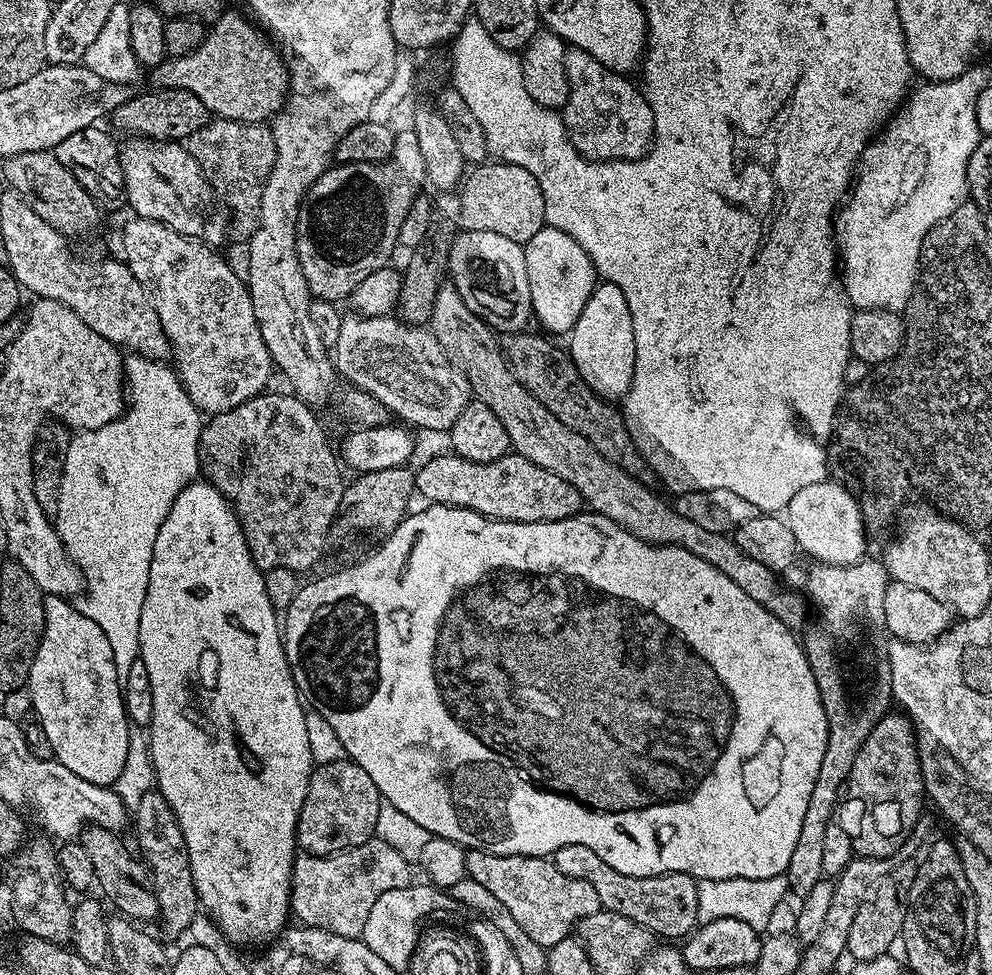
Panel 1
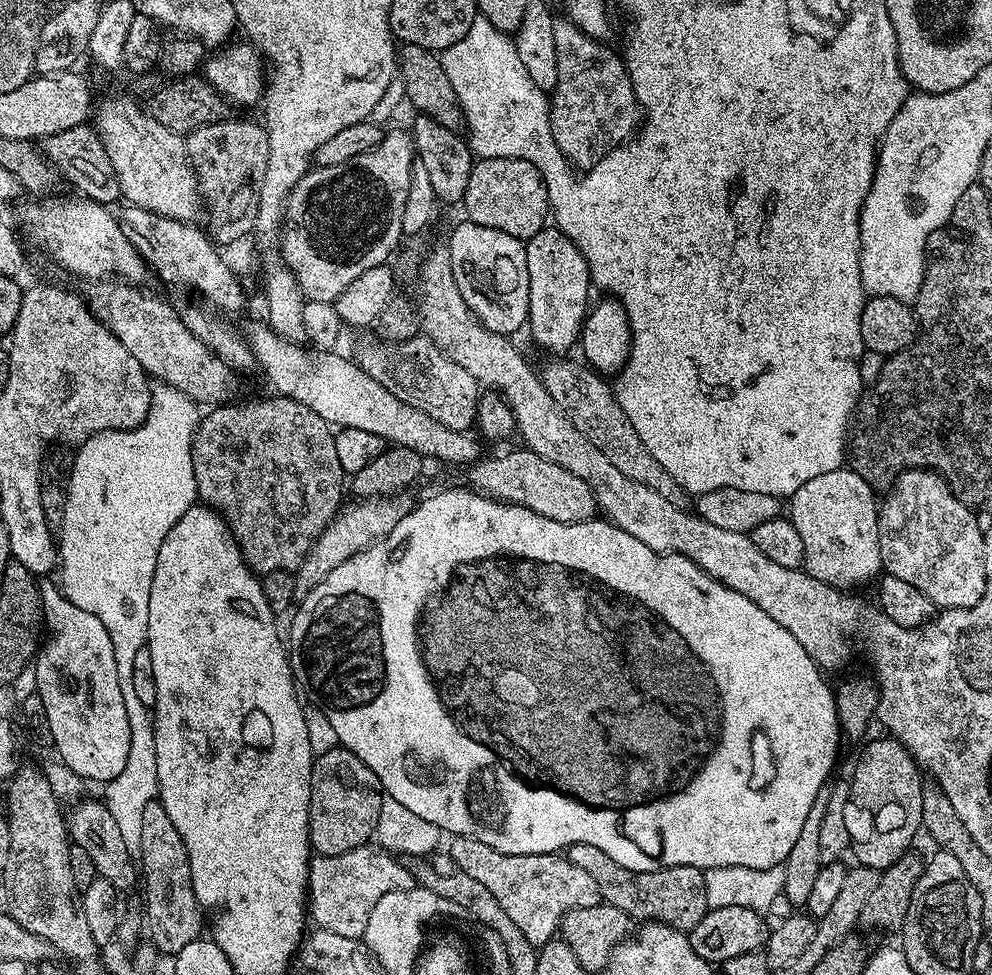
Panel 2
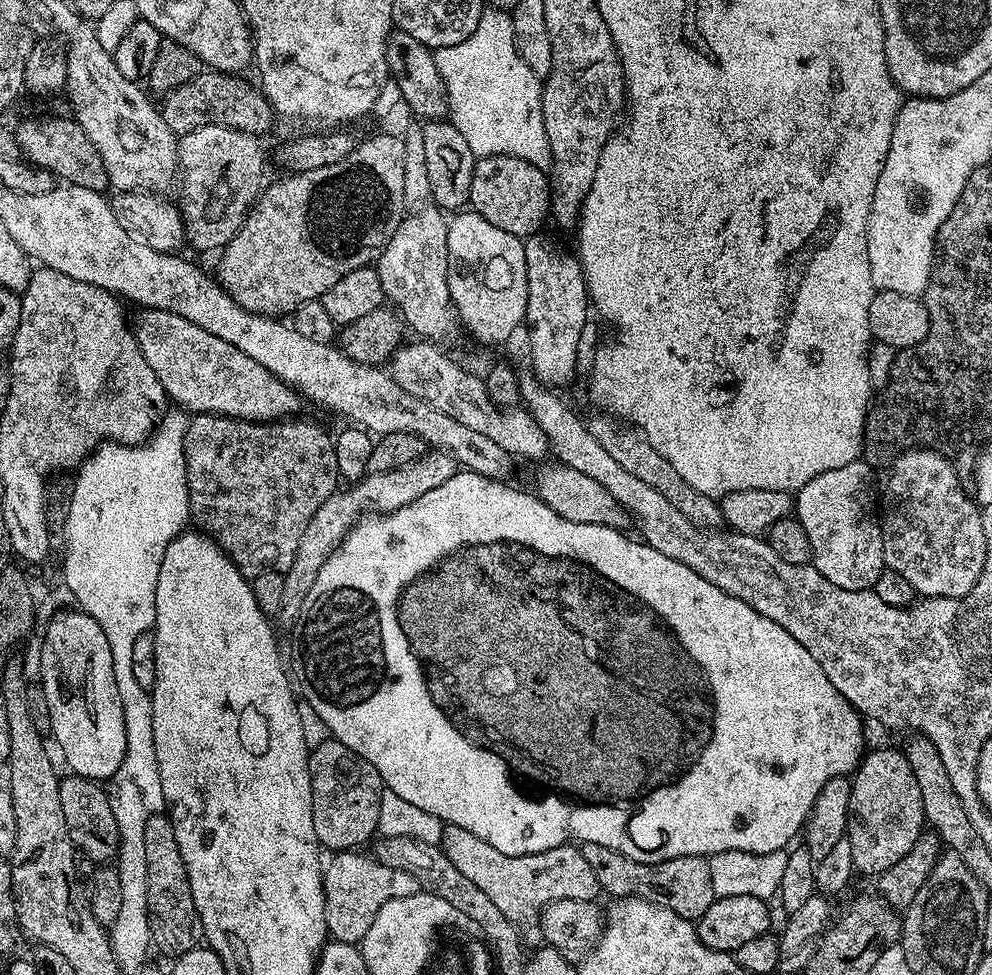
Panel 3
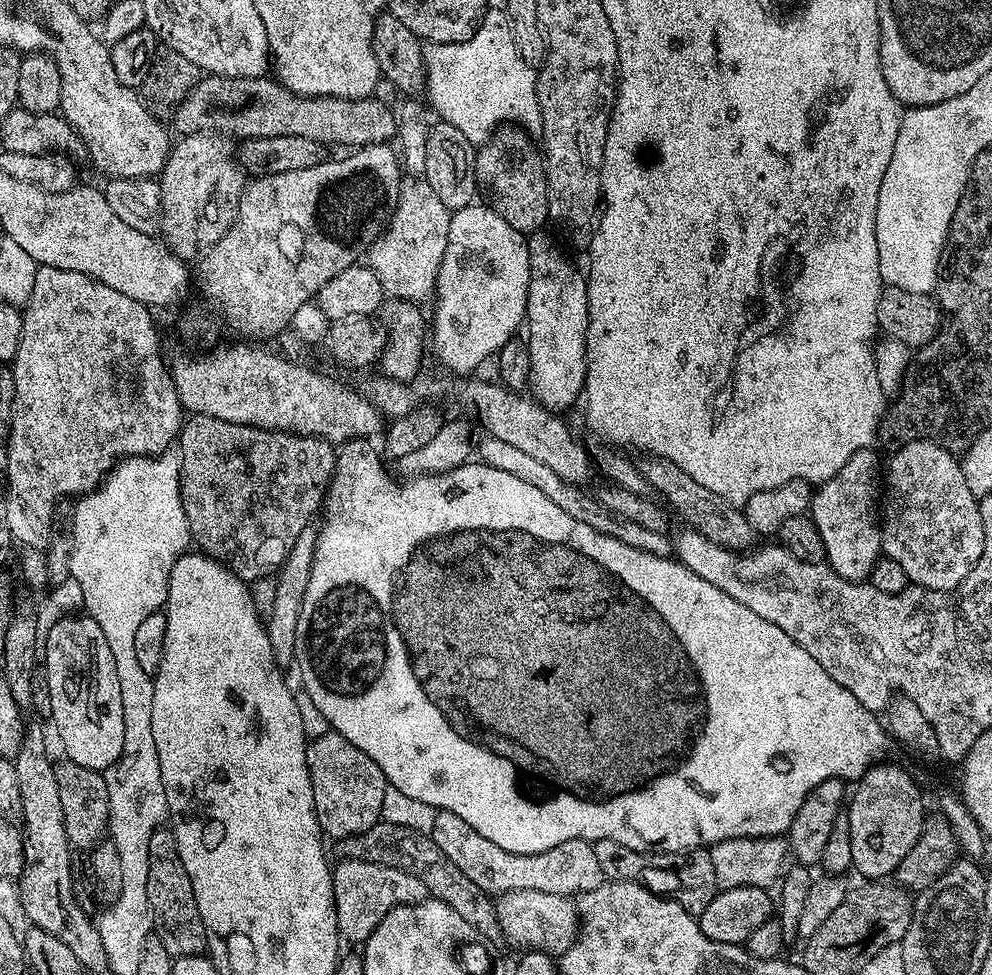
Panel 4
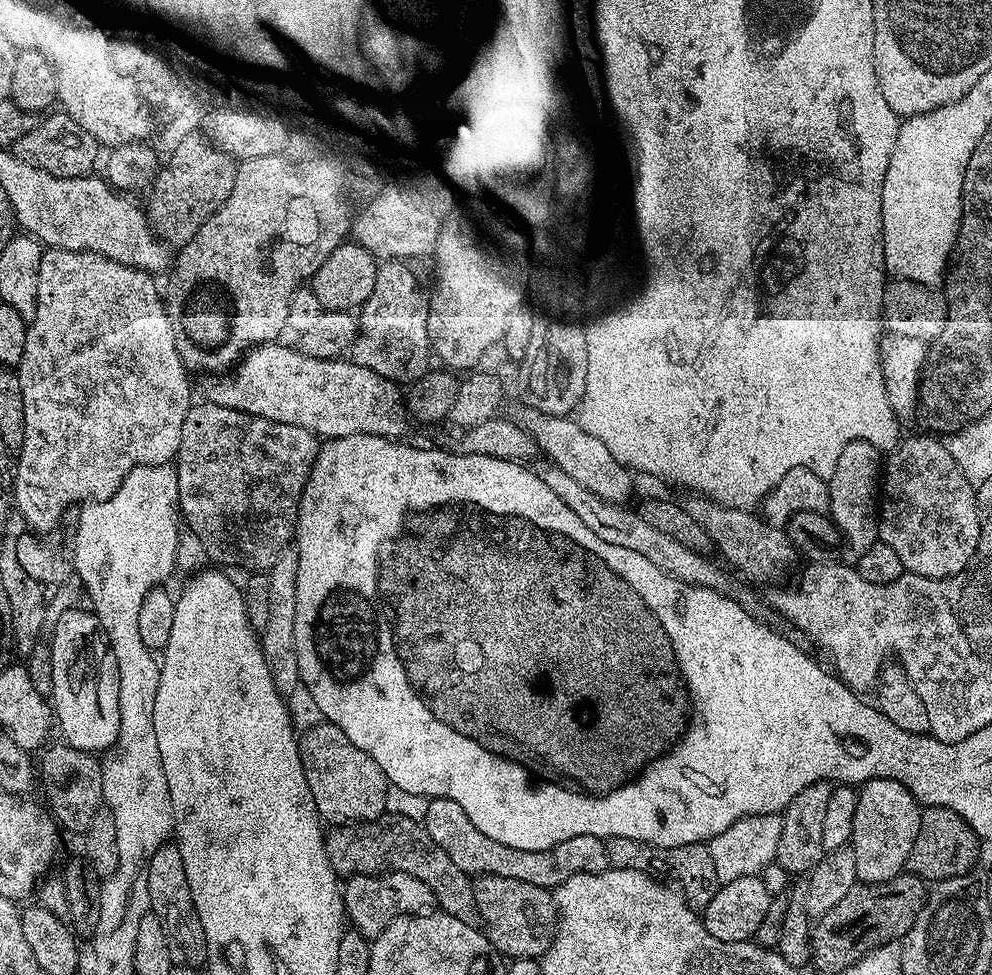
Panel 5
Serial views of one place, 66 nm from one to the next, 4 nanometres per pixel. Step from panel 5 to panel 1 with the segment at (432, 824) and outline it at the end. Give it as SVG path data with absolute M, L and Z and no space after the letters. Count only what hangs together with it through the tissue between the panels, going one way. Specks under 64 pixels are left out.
M472 850L465 858L465 870L467 879L486 886L486 890L490 890L490 894L494 894L494 898L498 898L498 902L502 902L506 910L510 910L518 926L522 926L522 930L526 930L526 934L530 934L530 938L534 938L538 946L546 949L562 942L562 938L573 935L580 921L602 910L598 902L598 893L595 892L594 886L590 886L590 882L582 882L582 878L570 878L562 874L562 870L558 870L558 866L553 864L551 859L543 856L503 856Z

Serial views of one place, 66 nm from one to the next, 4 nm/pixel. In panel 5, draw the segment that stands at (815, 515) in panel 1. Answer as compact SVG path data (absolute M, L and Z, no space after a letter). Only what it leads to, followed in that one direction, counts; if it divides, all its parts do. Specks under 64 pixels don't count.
M855 440L842 450L838 466L828 480L830 515L843 539L856 554L870 550L878 543L878 497L882 492L882 452L871 440Z

